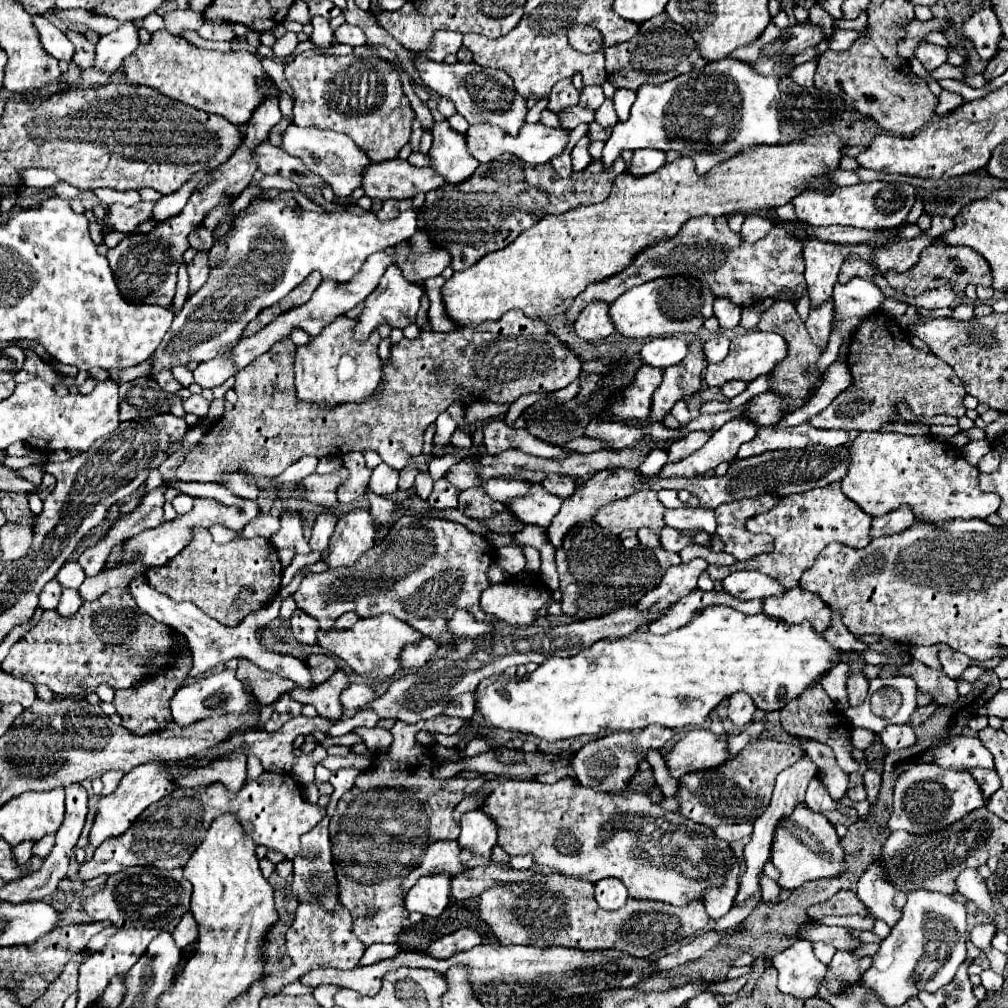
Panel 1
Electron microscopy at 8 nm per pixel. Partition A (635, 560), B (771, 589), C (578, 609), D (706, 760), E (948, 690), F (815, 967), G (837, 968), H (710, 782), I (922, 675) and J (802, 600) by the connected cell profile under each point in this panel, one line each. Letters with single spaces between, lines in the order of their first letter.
A C
B
D
E I
F
G
H
J

